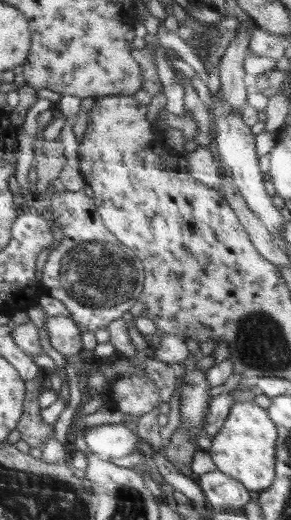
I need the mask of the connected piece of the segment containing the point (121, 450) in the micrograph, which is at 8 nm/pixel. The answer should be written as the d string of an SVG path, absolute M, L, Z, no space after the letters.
M106 424L99 425L99 427L91 427L85 433L85 442L87 447L93 454L101 456L107 459L119 459L123 458L133 451L142 451L142 448L146 447L144 444L142 447L139 446L140 439L134 435L131 429L127 428L123 424Z

